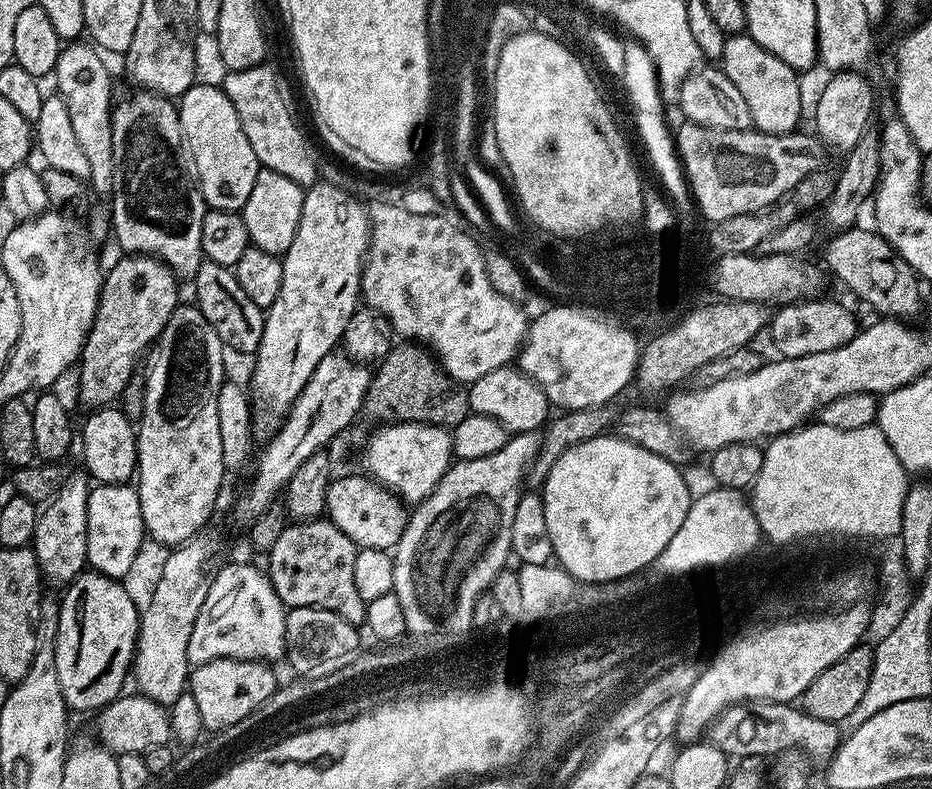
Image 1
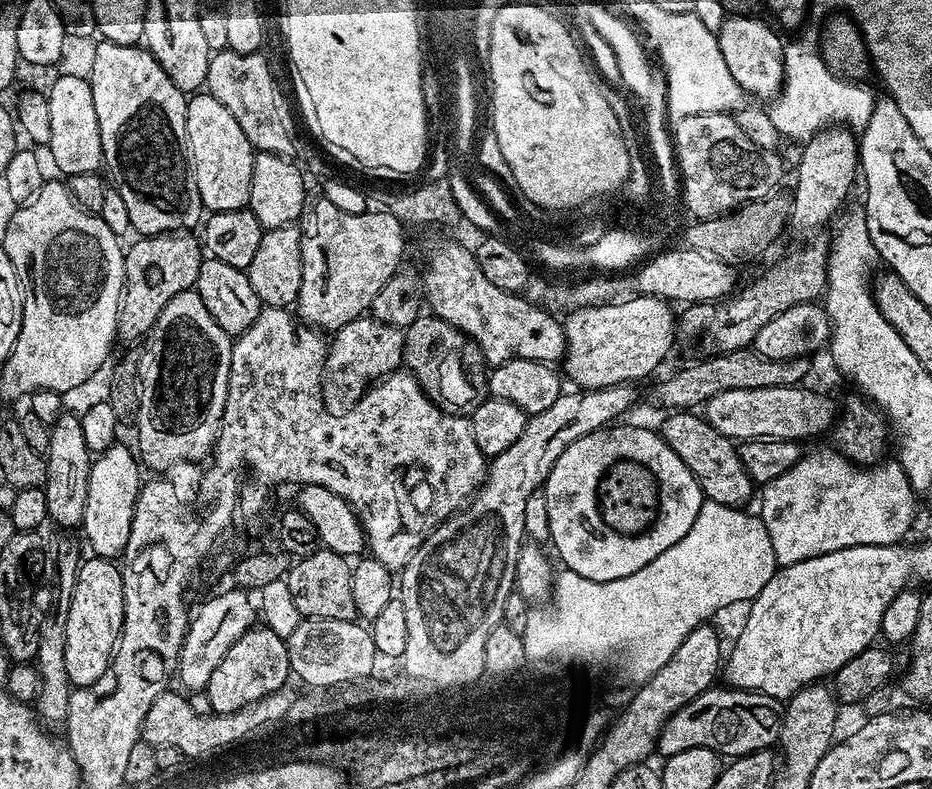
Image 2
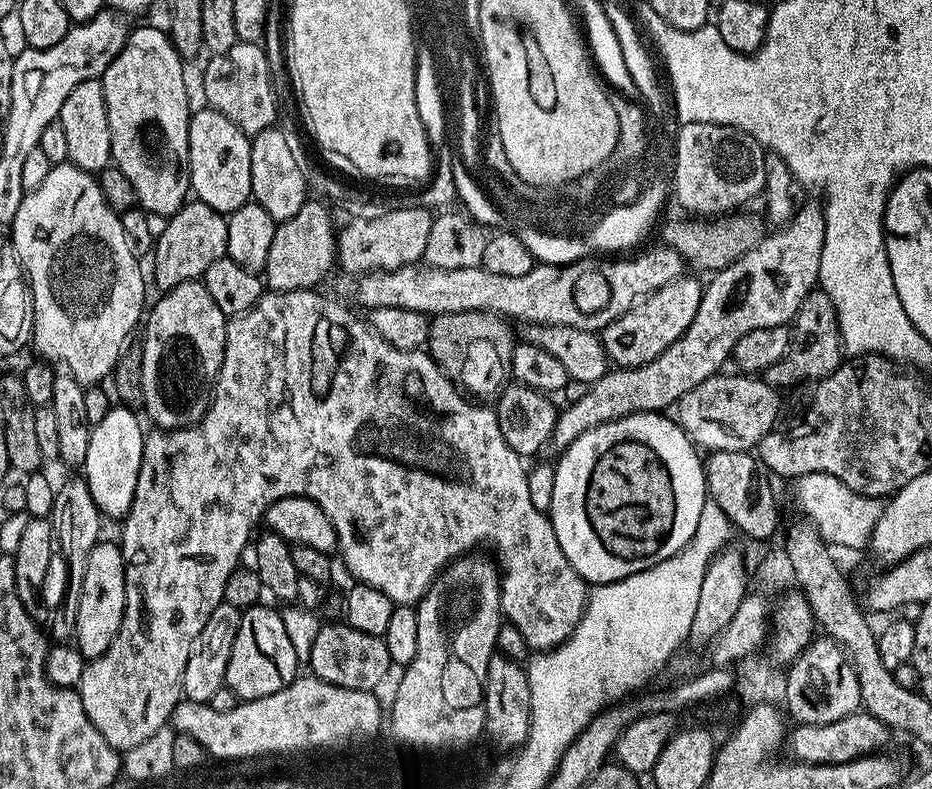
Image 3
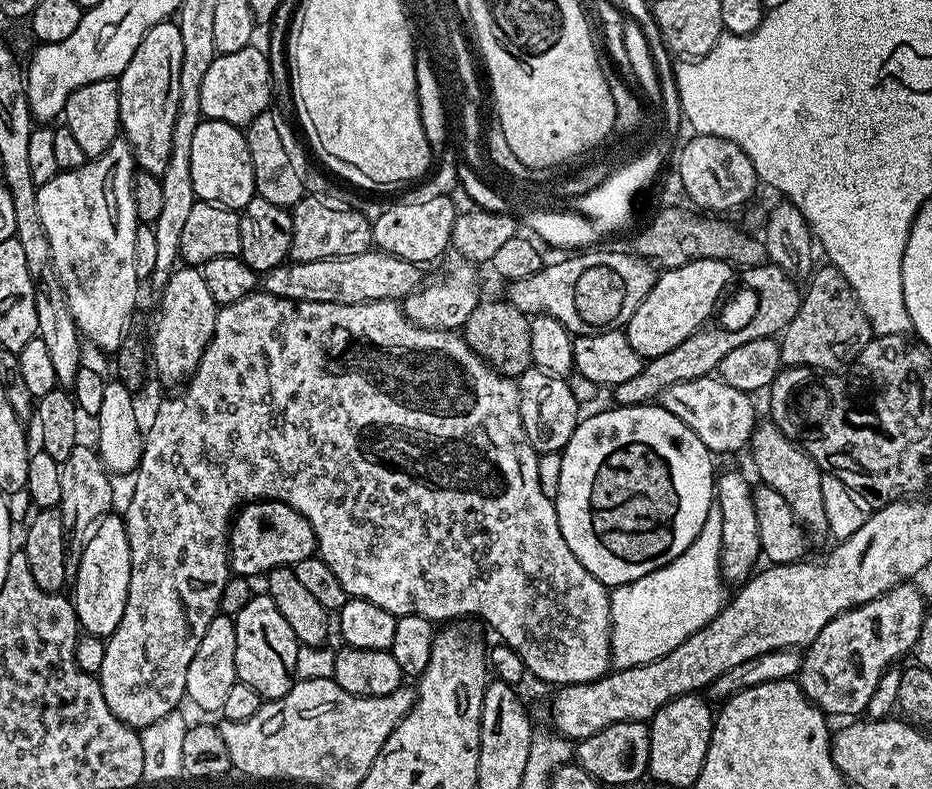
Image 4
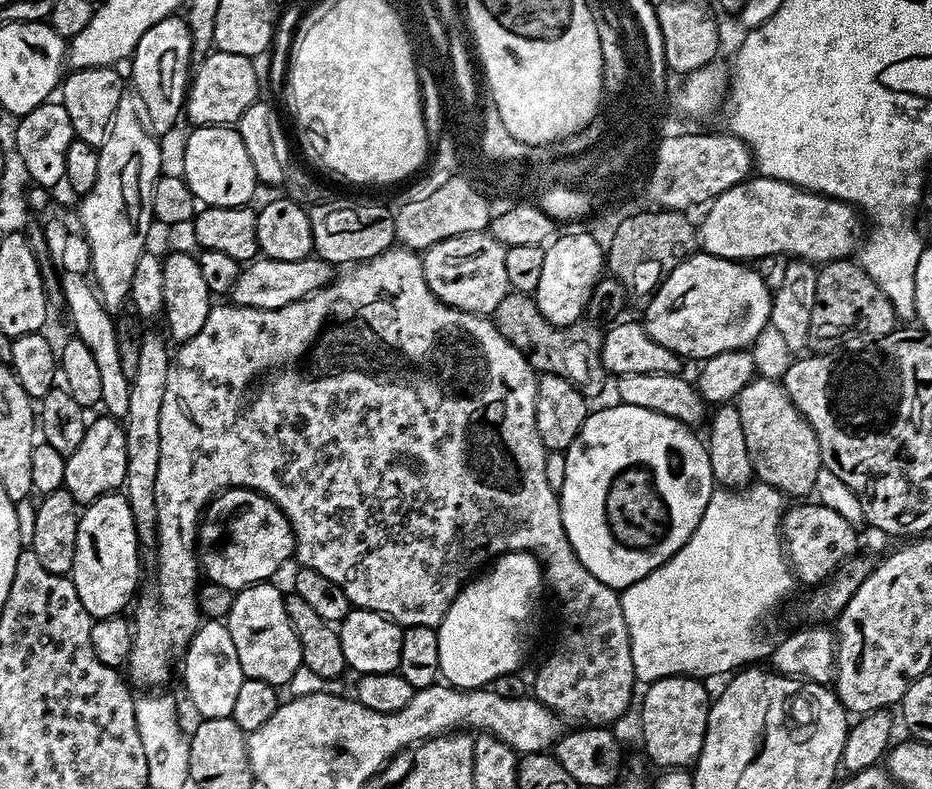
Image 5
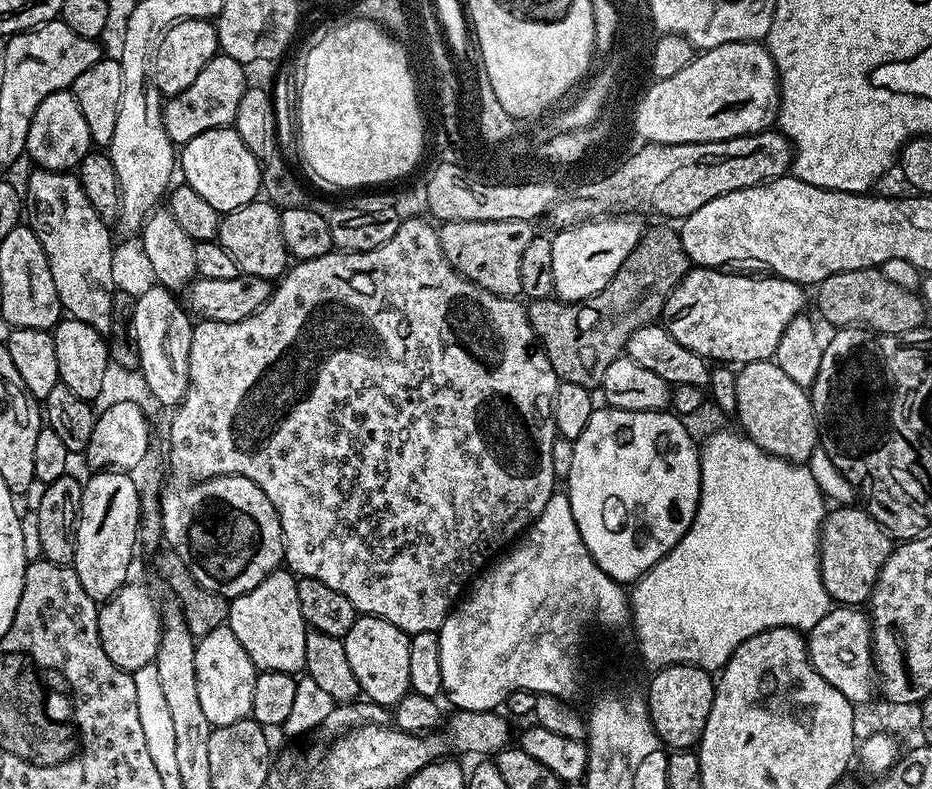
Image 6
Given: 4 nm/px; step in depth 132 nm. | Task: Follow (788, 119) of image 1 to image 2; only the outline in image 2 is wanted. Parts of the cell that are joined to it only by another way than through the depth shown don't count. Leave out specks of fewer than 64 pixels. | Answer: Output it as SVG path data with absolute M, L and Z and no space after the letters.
M725 15L722 30L714 33L726 70L738 82L741 93L757 96L760 100L771 102L784 88L784 49L785 41L780 41L781 33L767 19L760 16Z

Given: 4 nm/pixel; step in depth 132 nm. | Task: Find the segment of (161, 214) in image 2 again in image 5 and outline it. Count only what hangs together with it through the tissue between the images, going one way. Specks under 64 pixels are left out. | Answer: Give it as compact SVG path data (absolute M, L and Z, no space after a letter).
M183 15L167 16L162 18L162 22L154 22L154 26L150 26L150 30L146 30L146 34L142 34L142 38L138 42L135 52L130 57L130 65L132 64L132 80L130 76L130 84L134 89L135 95L138 97L139 107L142 109L143 115L146 117L146 123L153 133L168 132L176 124L176 119L181 119L182 113L186 108L186 97L188 94L188 86L190 83L190 69L193 67L192 61L192 40L191 30Z

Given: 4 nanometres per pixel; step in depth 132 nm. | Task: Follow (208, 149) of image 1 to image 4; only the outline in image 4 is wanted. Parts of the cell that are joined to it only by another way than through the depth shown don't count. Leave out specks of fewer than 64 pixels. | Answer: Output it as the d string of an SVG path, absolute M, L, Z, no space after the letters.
M203 114L189 136L189 176L197 201L231 210L249 199L250 162L246 158L246 136L230 122Z

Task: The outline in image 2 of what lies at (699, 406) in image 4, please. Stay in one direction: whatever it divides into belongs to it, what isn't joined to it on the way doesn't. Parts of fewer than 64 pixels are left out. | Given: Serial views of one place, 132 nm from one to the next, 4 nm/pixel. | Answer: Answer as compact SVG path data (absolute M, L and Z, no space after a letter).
M808 386L790 388L763 388L762 390L722 390L722 394L714 394L702 405L702 415L723 436L732 437L733 441L745 440L795 440L805 442L819 432L827 433L838 419L838 404L820 392L811 392Z

